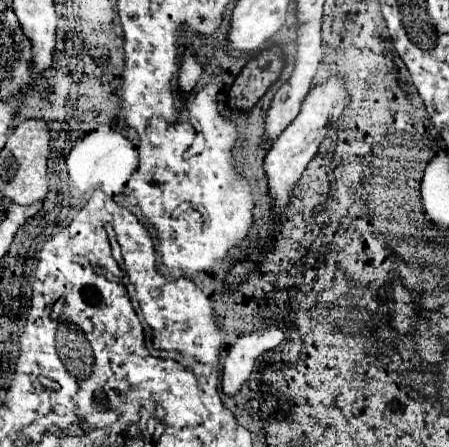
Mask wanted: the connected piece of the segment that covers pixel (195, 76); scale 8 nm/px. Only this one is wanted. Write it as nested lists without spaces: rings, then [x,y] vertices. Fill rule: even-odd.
[[[186,51],[184,63],[182,63],[180,75],[178,75],[182,93],[190,93],[190,91],[194,89],[194,85],[198,83],[200,75],[202,75],[202,65],[200,65],[200,61],[196,61],[196,57],[192,55],[192,51]]]

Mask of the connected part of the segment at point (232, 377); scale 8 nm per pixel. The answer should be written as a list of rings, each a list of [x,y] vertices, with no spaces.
[[[270,319],[266,321],[264,327],[238,337],[224,361],[222,391],[226,395],[234,395],[242,387],[242,383],[250,377],[256,357],[264,351],[278,347],[282,341],[284,341],[284,331],[278,327],[276,319]]]

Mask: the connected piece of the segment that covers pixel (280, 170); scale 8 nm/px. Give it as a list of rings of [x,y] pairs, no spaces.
[[[338,73],[328,75],[328,79],[324,83],[316,85],[316,87],[312,87],[308,91],[308,95],[306,95],[296,119],[274,141],[272,149],[268,151],[268,155],[264,159],[264,169],[266,169],[266,175],[268,175],[276,215],[280,215],[282,209],[290,203],[292,187],[300,179],[300,175],[306,169],[306,165],[310,163],[310,159],[318,153],[320,143],[324,141],[324,137],[332,129],[332,125],[342,117],[342,111],[346,109],[348,103],[350,103],[350,95],[348,95],[346,79],[342,79]]]

